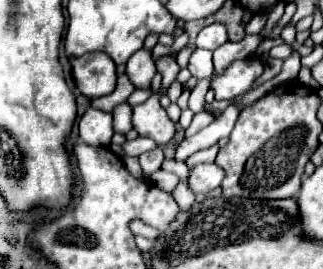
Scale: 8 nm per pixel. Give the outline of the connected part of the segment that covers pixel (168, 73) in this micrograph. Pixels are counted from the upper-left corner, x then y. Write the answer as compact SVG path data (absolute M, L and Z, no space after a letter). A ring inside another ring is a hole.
M172 54L160 56L160 58L156 60L156 64L162 64L162 66L160 66L160 74L162 74L162 86L170 86L170 84L176 80L176 74L180 72L178 62L176 62L176 56L172 56Z

